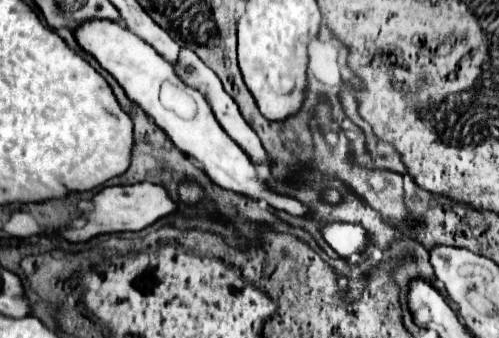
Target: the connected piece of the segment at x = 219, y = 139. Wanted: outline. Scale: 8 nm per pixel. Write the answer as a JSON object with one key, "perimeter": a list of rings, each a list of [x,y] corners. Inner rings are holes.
{"perimeter":[[[90,21],[88,25],[76,29],[74,35],[82,49],[92,53],[96,61],[122,85],[128,99],[140,105],[144,113],[172,139],[172,143],[180,151],[192,155],[218,187],[248,195],[258,201],[264,199],[268,205],[282,209],[290,215],[304,215],[308,211],[300,201],[270,193],[266,185],[260,183],[250,157],[228,137],[228,133],[224,133],[204,95],[184,85],[184,81],[176,77],[172,65],[162,55],[158,55],[154,47],[112,21]],[[258,185],[262,185],[264,189],[260,191]]]}

